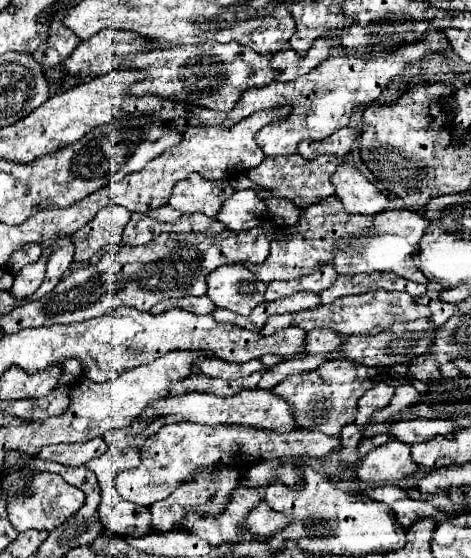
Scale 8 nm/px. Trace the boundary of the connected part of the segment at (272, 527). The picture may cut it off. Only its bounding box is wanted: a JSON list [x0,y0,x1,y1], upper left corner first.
[244,500,292,536]

